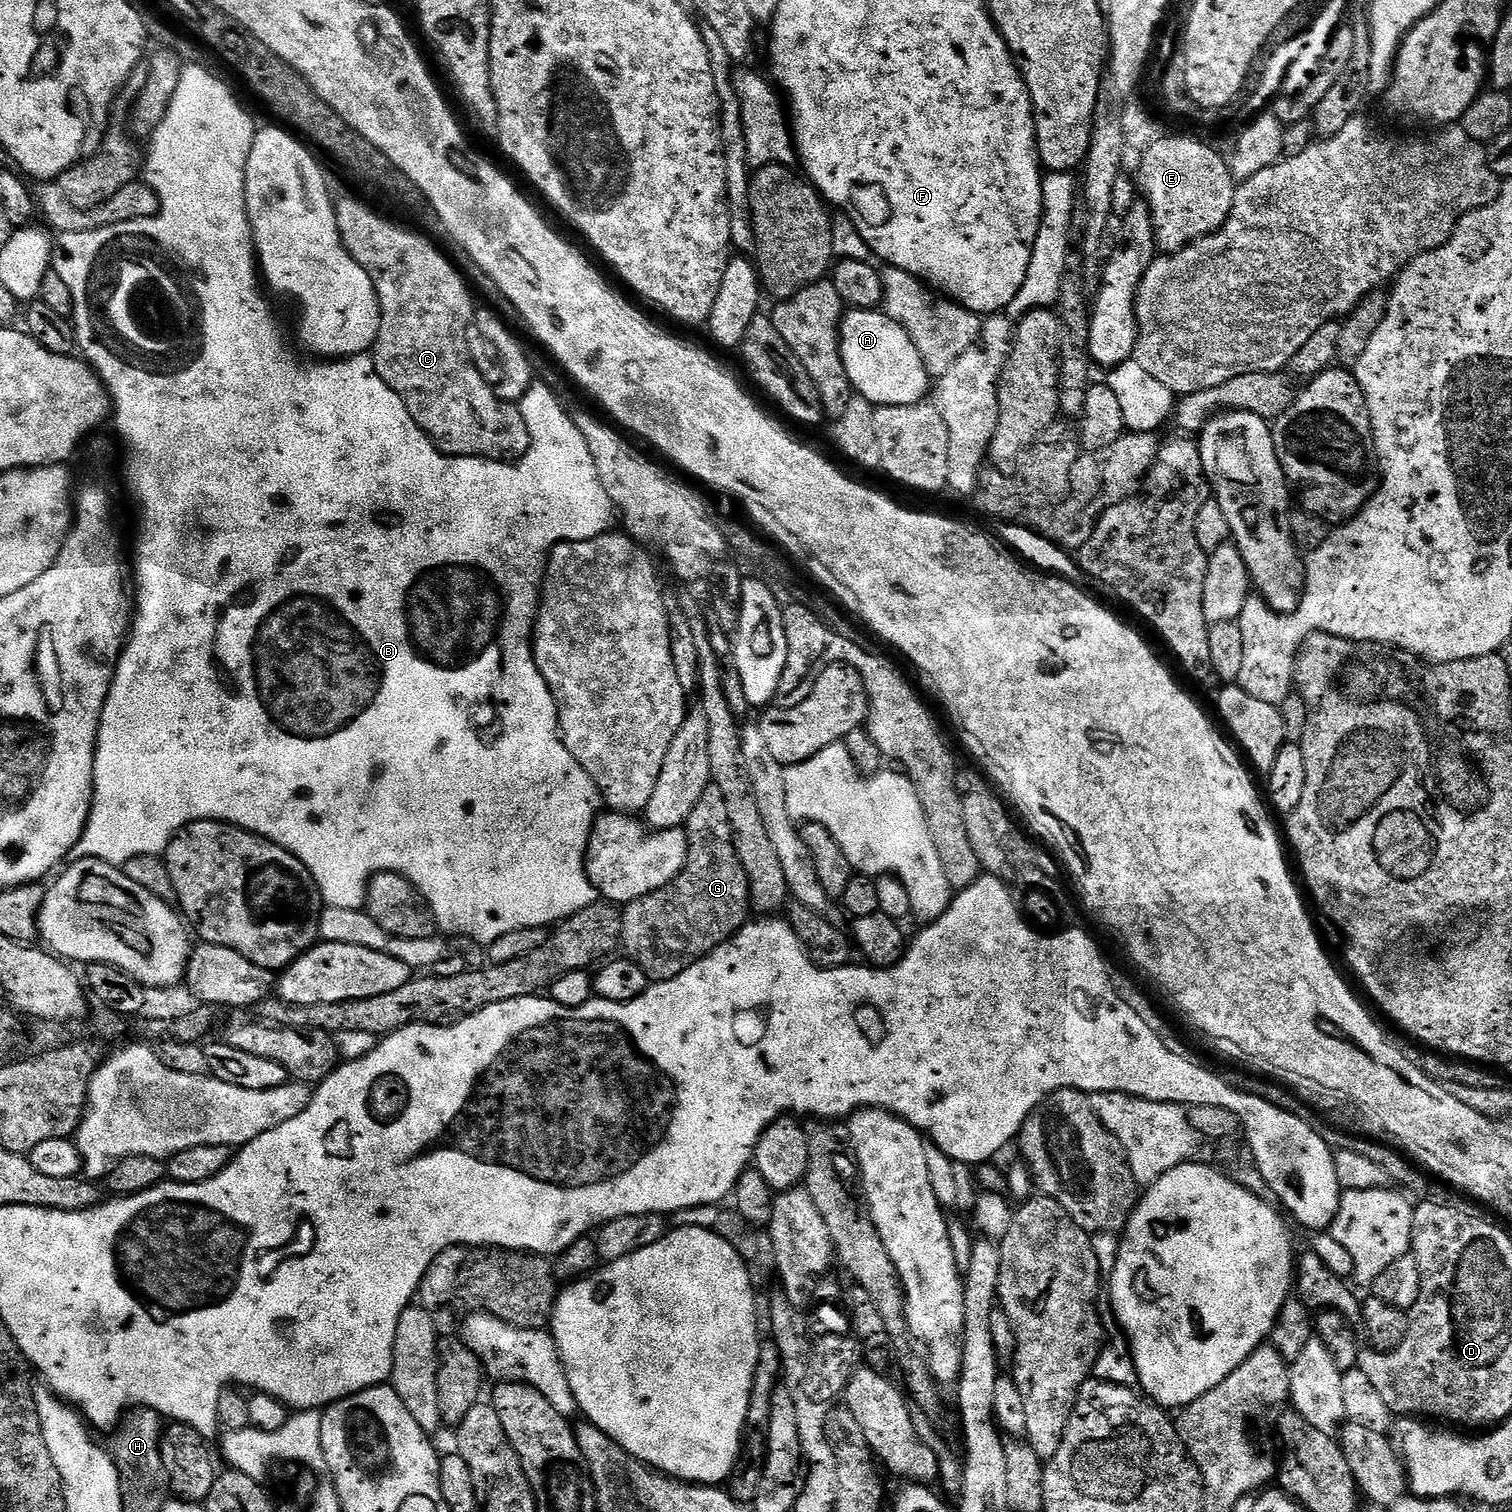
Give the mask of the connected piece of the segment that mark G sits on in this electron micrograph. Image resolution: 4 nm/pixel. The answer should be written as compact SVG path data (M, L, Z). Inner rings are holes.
M711 783L704 796L694 806L686 829L688 831L689 854L686 866L665 888L646 894L634 902L623 905L622 948L627 959L639 966L649 981L673 979L703 956L708 956L720 944L732 939L745 924L749 923L752 892L748 889L748 875L736 853L728 815L724 813L722 790Z

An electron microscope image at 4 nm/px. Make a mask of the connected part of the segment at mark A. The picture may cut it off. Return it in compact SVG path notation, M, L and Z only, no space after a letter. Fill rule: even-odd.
M883 310L845 311L840 321L840 353L853 389L871 404L910 406L929 395L930 377L910 334Z

